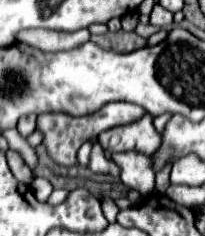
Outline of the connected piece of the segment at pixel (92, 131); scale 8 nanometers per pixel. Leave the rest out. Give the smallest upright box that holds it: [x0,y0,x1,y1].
[38,101,146,167]

